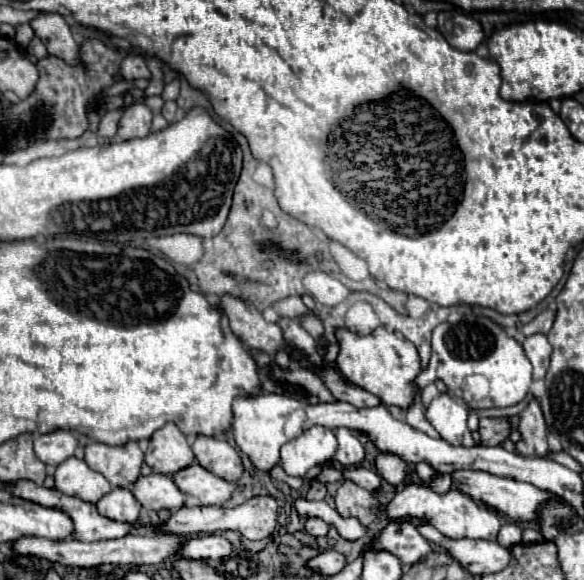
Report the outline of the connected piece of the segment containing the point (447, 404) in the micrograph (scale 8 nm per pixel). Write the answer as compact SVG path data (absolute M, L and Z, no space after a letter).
M451 395L435 397L427 407L427 421L439 431L441 439L445 439L451 445L475 445L467 427L467 415L467 407L453 401Z

